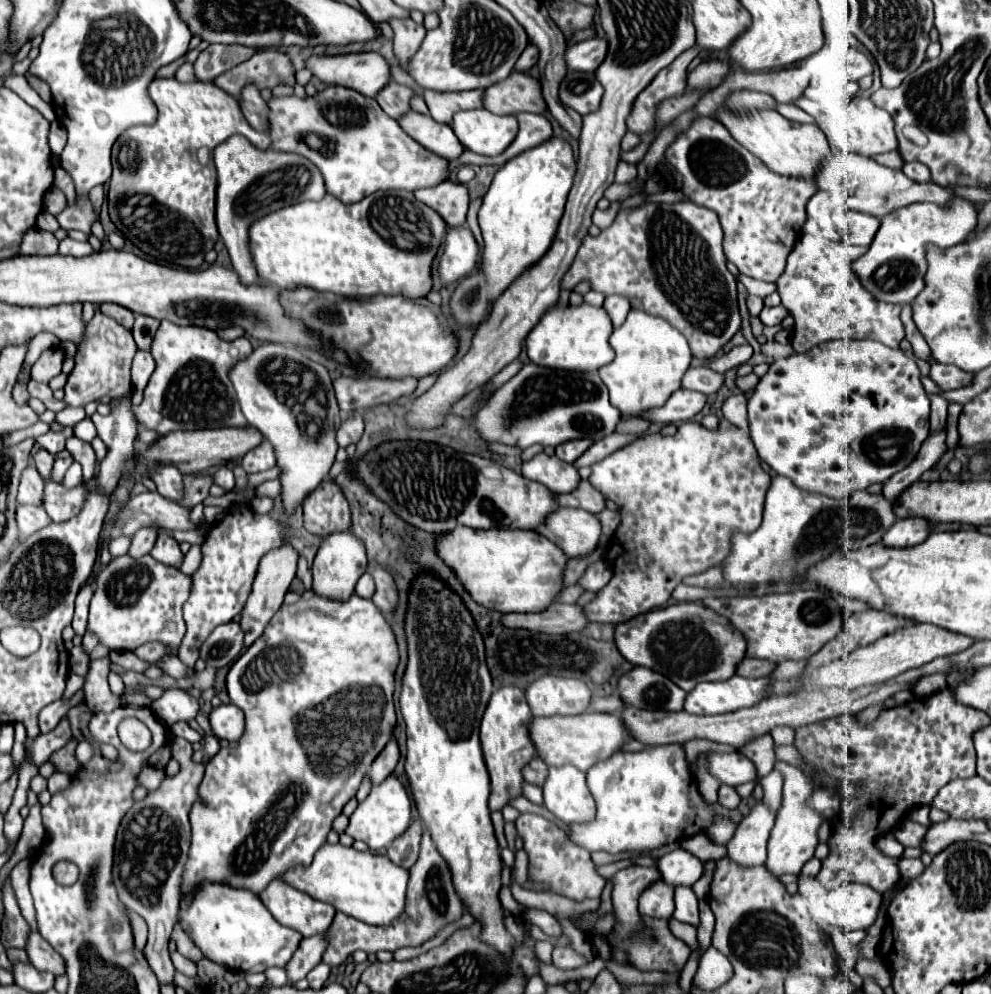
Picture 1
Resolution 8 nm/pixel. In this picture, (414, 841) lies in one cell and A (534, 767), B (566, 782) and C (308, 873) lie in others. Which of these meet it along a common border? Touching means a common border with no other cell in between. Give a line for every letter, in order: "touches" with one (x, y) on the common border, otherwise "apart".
A: apart
B: apart
C: touches (394, 862)

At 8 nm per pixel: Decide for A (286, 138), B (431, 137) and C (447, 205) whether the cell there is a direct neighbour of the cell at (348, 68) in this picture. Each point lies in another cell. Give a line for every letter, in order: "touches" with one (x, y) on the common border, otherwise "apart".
A: touches (353, 89)
B: apart
C: apart

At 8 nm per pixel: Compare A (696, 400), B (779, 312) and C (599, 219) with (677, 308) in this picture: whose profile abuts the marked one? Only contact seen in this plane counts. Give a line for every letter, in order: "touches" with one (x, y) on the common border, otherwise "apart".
A: apart
B: apart
C: touches (612, 221)

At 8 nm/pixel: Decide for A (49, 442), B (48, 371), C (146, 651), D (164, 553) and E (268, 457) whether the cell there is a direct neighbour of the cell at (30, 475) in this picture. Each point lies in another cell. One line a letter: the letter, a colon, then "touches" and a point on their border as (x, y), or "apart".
A: apart
B: apart
C: apart
D: apart
E: apart

